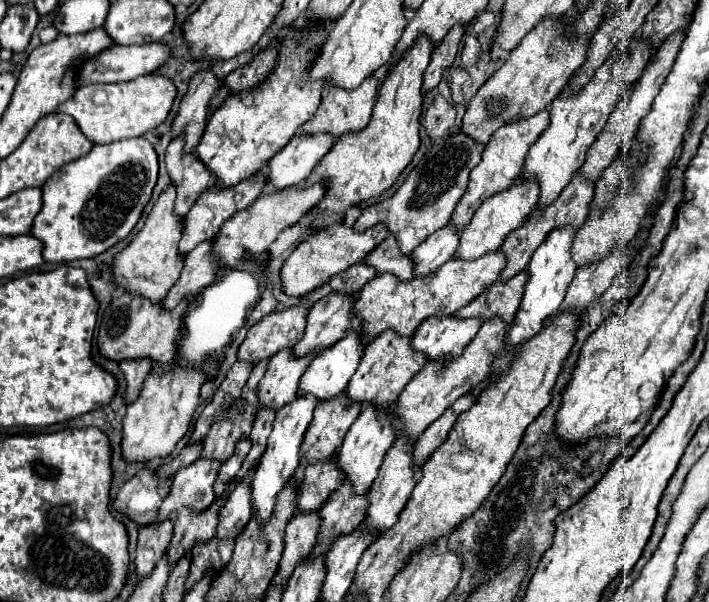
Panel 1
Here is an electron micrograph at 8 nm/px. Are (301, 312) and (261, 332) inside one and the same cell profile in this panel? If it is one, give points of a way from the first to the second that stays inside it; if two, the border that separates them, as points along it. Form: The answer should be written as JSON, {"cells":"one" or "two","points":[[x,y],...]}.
{"cells":"one","points":[[277,318]]}

